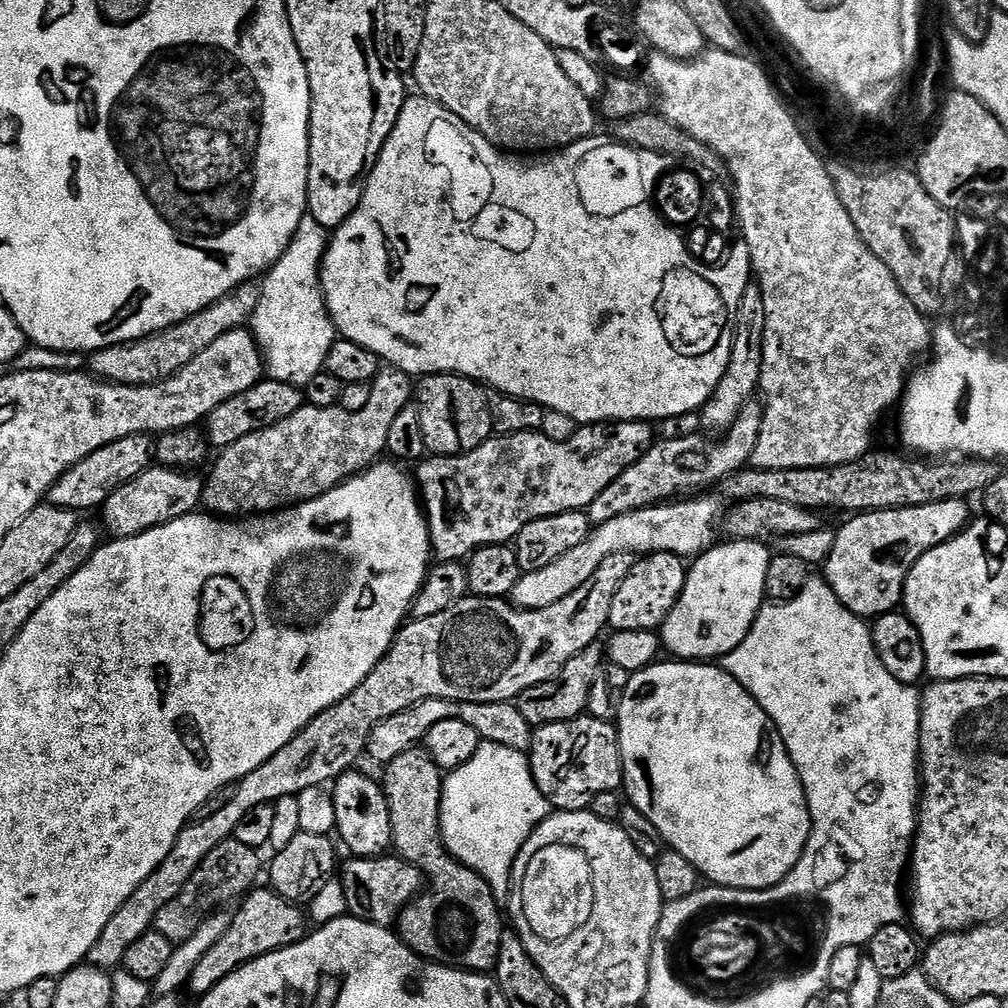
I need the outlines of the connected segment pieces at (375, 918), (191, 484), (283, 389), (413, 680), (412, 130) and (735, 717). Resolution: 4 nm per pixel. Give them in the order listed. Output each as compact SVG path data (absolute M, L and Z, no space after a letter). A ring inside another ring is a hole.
M395 854L358 856L349 861L349 864L342 868L342 883L346 890L348 910L356 919L365 920L367 924L391 929L399 921L405 908L425 891L423 872L415 864L401 860Z
M153 466L138 474L138 478L118 486L118 490L106 498L102 509L103 527L106 532L108 527L109 537L125 540L183 516L193 515L201 507L206 483L203 475L196 475L200 474L192 470Z
M261 379L259 384L250 390L242 390L242 394L234 394L234 398L222 402L222 406L218 406L208 415L206 421L208 443L216 450L228 448L234 442L246 438L250 434L264 432L270 426L288 420L290 414L305 407L305 404L306 401L301 389L290 386L286 382Z
M613 554L611 558L606 558L606 562L602 562L602 566L598 566L598 570L594 570L594 578L590 578L586 586L578 586L578 590L574 590L568 597L552 606L546 606L545 609L520 608L507 599L482 598L469 594L462 602L450 606L450 610L434 614L434 618L405 623L397 632L396 639L382 662L370 672L362 686L346 694L342 702L318 714L318 718L311 720L289 744L282 746L282 750L278 750L274 758L270 758L265 764L258 766L258 770L239 781L234 799L222 810L218 810L218 814L205 820L197 819L182 829L162 866L158 866L158 870L154 870L154 874L150 874L150 878L146 878L146 882L142 882L142 886L134 890L134 894L122 905L118 914L114 914L114 918L106 922L106 930L102 930L98 942L94 942L87 959L98 968L119 969L124 963L126 950L130 950L130 946L134 946L134 942L138 942L142 934L153 931L158 910L162 910L162 906L174 902L174 898L182 894L186 882L190 882L190 878L202 866L214 846L235 837L238 822L242 822L242 818L246 818L250 810L263 804L273 805L287 796L299 796L302 790L331 785L343 772L353 771L357 767L356 759L367 753L368 739L378 722L386 722L386 718L394 718L394 714L402 714L402 710L423 700L461 700L479 704L512 702L526 690L530 690L530 686L553 680L564 669L566 662L570 662L570 658L601 639L600 631L608 628L610 602L614 602L618 586L626 582L626 574L630 574L636 562L637 557L632 554Z
M409 95L404 101L402 110L398 114L398 122L394 126L390 138L386 138L386 142L382 146L374 170L368 175L368 181L362 194L362 202L354 210L354 214L350 214L350 218L346 218L343 226L331 233L328 242L324 264L320 267L320 285L324 291L324 301L328 307L328 313L334 322L337 333L343 339L358 342L358 346L366 346L366 350L378 354L385 365L401 368L413 378L435 376L438 372L454 372L458 376L468 377L469 380L483 382L489 389L504 392L515 400L528 400L532 404L540 404L549 412L566 414L579 426L606 424L610 420L657 422L656 420L672 420L675 416L688 416L691 412L692 415L699 413L705 402L714 394L718 382L722 382L722 374L726 374L726 366L730 362L730 346L736 325L738 302L742 302L742 294L748 289L750 277L753 275L752 259L747 246L743 242L736 242L736 256L731 256L726 263L720 265L713 272L708 272L708 268L696 268L696 264L692 264L692 260L688 260L688 252L684 252L684 248L680 248L680 240L676 240L676 236L672 236L672 232L668 232L668 228L664 228L664 224L660 224L660 220L656 220L658 208L652 197L657 195L658 185L650 184L648 186L648 182L646 182L646 174L642 168L644 158L648 153L646 150L637 150L625 144L618 144L615 139L608 137L607 140L606 137L600 136L601 134L593 134L584 140L574 142L569 148L561 148L551 154L509 154L507 151L495 148L486 138L482 138L482 134L478 134L469 124L462 122L462 118L458 118L458 114L446 110L441 104L436 104L429 96L415 95ZM636 210L650 210L655 214L642 214L642 218L638 218L634 214Z
M657 662L646 670L631 673L626 686L626 698L622 702L622 710L614 721L616 731L620 734L620 753L624 763L623 787L628 788L627 798L658 828L661 838L671 851L682 854L700 871L705 881L722 888L741 888L751 892L761 892L763 888L772 888L780 884L794 870L794 866L802 858L808 835L812 829L812 815L808 809L808 799L804 793L804 784L800 781L798 770L786 750L776 724L758 706L758 702L742 685L723 667L712 662Z

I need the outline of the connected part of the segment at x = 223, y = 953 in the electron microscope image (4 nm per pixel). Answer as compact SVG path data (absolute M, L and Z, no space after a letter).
M260 886L249 892L239 901L238 907L240 909L235 909L230 922L230 930L222 934L222 939L202 958L202 962L198 962L194 974L190 974L187 987L192 988L193 997L205 996L214 986L218 986L218 982L222 982L222 978L234 974L234 970L238 970L243 964L297 944L305 939L310 928L305 909L282 898L268 886Z

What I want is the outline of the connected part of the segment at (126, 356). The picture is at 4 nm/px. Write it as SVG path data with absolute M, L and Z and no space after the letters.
M255 283L243 284L242 287L234 289L230 295L223 296L218 302L206 306L206 310L178 322L172 328L155 332L153 336L147 336L141 340L131 340L109 348L99 348L87 357L87 367L91 375L106 380L110 384L126 386L163 384L175 372L194 362L194 358L198 358L198 354L202 354L206 346L218 342L222 334L230 334L230 330L245 327L251 321L254 310L258 306L259 297L260 290Z

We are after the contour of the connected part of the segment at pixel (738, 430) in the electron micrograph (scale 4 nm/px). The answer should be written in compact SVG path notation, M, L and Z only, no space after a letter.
M753 402L742 406L742 414L734 422L734 426L719 438L708 434L700 436L680 436L677 440L664 440L653 443L646 455L634 462L594 502L586 509L588 520L593 526L610 522L612 518L622 518L622 514L630 514L639 508L651 508L652 505L671 501L681 494L692 494L695 488L704 490L707 484L719 485L736 472L749 467L754 454L754 446L758 446L758 434L762 434L764 418L763 403Z

